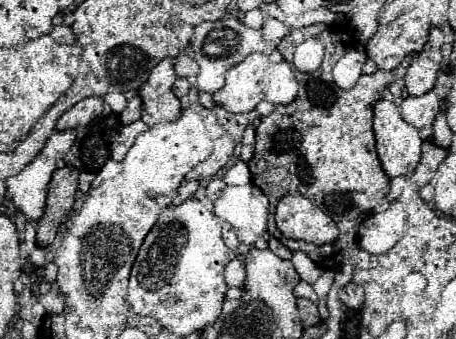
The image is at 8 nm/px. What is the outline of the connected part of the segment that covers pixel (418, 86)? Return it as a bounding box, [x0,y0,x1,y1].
[405,52,439,96]

